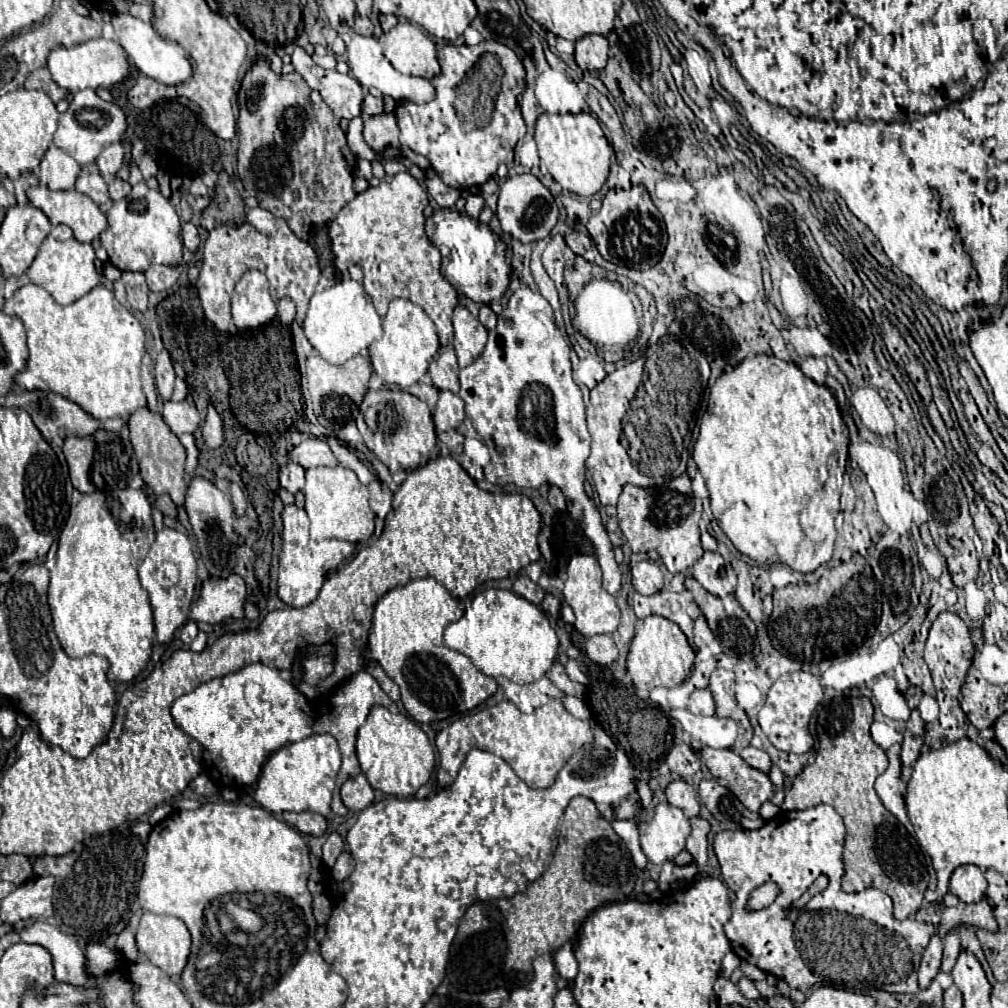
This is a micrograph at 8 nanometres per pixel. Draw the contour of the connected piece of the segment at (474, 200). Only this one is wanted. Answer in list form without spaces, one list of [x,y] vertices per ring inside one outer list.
[[[462,191],[462,197],[466,199],[466,213],[476,219],[484,207],[484,197],[482,195],[472,195],[468,191]]]

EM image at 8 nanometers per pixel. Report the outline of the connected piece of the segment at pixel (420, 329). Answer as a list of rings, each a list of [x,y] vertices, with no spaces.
[[[394,299],[388,307],[386,317],[382,319],[382,327],[384,327],[384,337],[368,347],[374,371],[384,383],[402,389],[418,383],[426,375],[432,357],[440,349],[436,325],[424,313],[422,307],[410,303],[408,299]]]

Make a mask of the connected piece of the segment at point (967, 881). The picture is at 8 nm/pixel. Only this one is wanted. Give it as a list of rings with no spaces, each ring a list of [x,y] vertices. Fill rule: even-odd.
[[[960,865],[950,877],[950,891],[964,903],[976,903],[984,899],[986,877],[976,865]]]

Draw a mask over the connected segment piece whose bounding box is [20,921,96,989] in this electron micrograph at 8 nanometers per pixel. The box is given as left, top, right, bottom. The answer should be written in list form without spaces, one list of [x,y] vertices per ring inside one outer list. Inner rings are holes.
[[[36,921],[34,925],[20,931],[20,939],[24,943],[38,943],[48,949],[54,959],[54,973],[58,983],[78,985],[84,989],[96,985],[96,977],[90,977],[90,973],[86,973],[84,951],[70,935],[66,935],[58,927],[52,927],[44,921]]]

